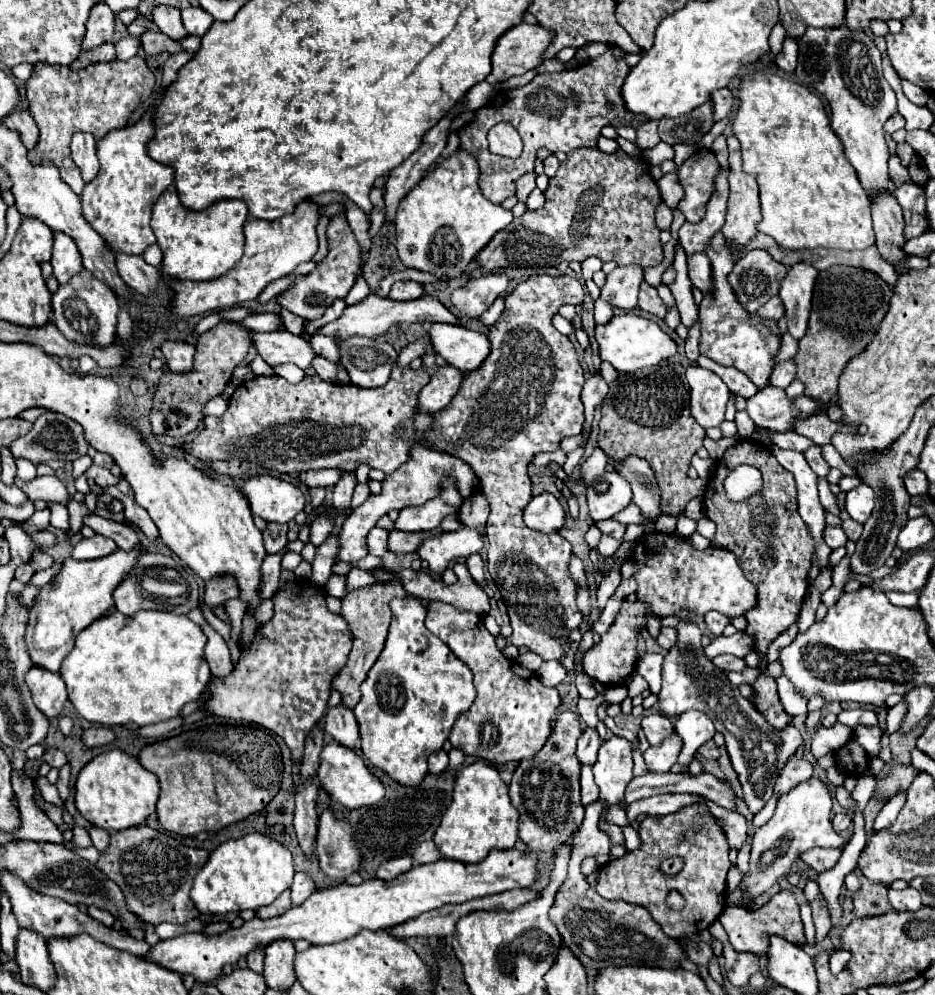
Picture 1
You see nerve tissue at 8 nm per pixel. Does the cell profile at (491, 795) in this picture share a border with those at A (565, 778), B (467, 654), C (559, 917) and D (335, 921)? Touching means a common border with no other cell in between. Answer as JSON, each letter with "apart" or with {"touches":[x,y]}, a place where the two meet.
{"A":{"touches":[516,808]},"B":{"touches":[486,762]},"C":"apart","D":{"touches":[481,860]}}

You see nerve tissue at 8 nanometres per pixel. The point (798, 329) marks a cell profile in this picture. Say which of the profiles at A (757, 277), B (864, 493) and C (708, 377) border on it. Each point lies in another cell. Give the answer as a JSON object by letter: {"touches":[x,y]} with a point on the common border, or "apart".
{"A":{"touches":[782,281]},"B":"apart","C":"apart"}

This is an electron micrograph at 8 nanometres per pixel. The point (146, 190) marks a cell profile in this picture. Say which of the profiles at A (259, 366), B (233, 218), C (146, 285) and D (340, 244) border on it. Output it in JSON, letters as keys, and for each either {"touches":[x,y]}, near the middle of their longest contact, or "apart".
{"A":"apart","B":{"touches":[151,214]},"C":{"touches":[129,253]},"D":"apart"}

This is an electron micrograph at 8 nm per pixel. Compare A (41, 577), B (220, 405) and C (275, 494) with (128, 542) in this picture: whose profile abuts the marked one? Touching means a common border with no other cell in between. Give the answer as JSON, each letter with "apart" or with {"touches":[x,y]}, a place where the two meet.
{"A":"apart","B":"apart","C":"apart"}

